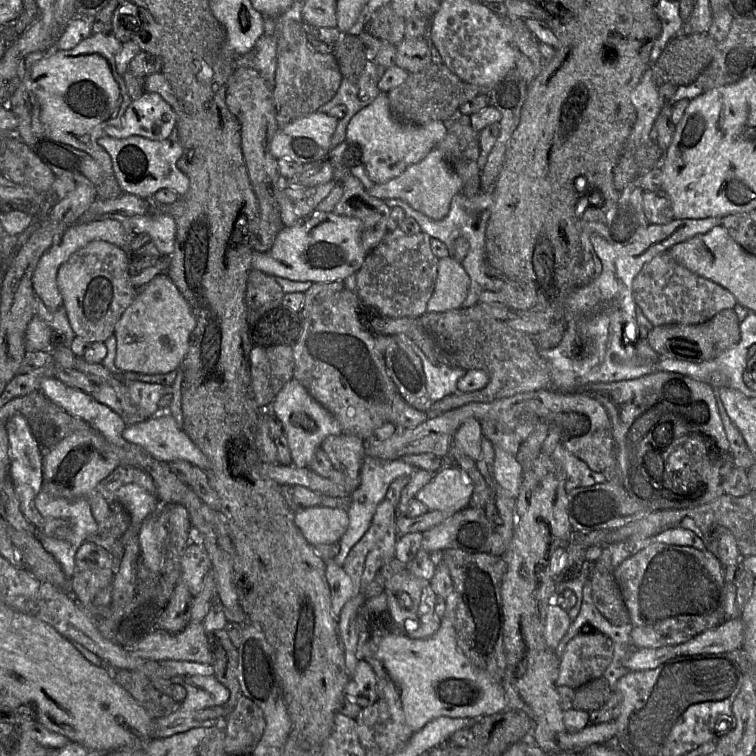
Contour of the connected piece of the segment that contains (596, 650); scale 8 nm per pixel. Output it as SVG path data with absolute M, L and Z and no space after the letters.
M593 631L571 639L560 658L557 686L574 690L601 677L612 661L613 643L609 637Z

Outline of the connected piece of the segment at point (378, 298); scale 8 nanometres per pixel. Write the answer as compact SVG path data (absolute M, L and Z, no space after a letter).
M400 228L389 231L355 273L360 301L382 316L418 318L427 312L438 277L439 259L431 249L431 237L420 232L407 235Z

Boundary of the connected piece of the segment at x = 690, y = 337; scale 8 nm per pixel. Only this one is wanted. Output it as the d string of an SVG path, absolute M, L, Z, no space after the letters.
M725 309L701 324L656 326L649 332L647 341L660 357L701 363L712 360L737 345L741 338L740 324L741 322L735 311L733 309Z

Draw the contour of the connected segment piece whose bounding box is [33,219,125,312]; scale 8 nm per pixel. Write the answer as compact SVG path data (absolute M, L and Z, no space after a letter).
M114 219L97 220L91 222L77 221L68 226L41 256L33 275L33 288L37 298L44 302L46 307L54 312L63 305L63 297L58 288L57 276L60 267L76 251L85 247L92 241L107 241L120 248L125 247L125 230L122 223Z

